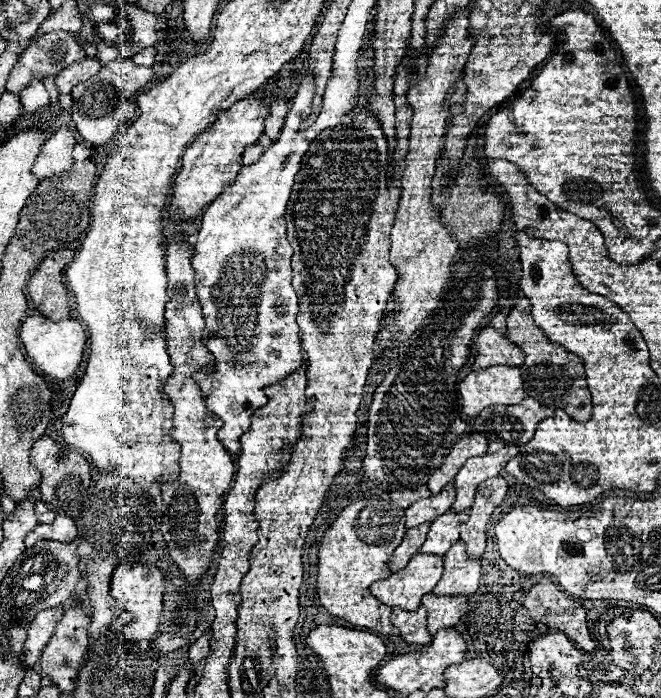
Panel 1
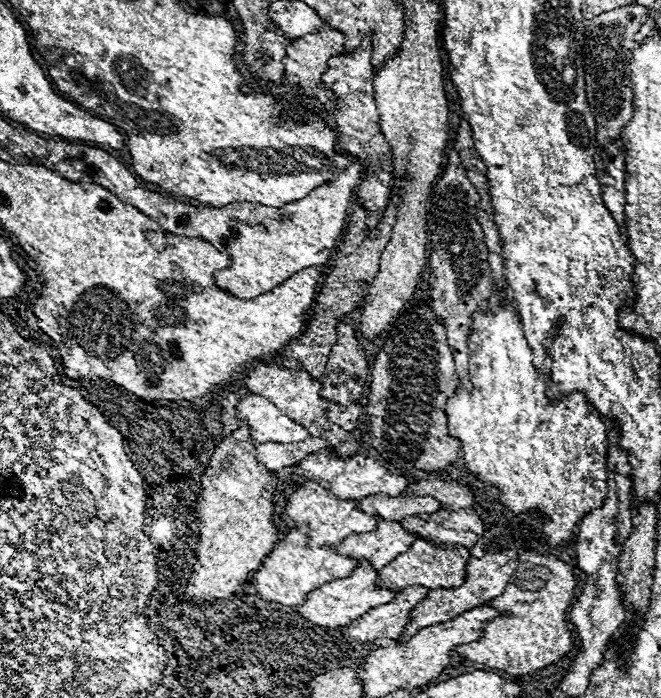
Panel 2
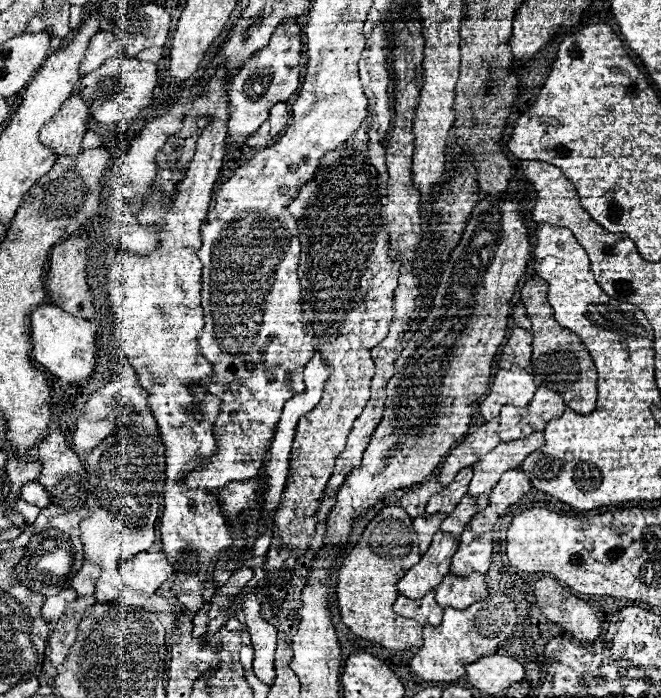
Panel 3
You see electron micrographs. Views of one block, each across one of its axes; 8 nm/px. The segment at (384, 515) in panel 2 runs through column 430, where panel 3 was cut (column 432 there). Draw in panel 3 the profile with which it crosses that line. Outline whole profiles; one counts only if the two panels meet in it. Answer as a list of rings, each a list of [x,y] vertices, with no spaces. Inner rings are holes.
[[[462,468],[452,484],[448,484],[440,494],[430,498],[430,502],[426,506],[426,512],[428,514],[434,514],[434,512],[450,514],[458,506],[462,496],[468,492],[470,480],[472,480],[472,470],[470,468]]]

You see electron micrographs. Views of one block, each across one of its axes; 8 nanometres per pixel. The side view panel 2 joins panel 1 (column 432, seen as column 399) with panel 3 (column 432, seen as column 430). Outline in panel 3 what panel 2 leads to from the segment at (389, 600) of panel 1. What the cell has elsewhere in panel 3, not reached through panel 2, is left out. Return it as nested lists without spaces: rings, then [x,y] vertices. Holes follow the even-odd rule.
[[[442,530],[436,532],[422,560],[416,566],[412,566],[406,572],[406,576],[398,582],[398,592],[406,598],[418,600],[430,590],[434,590],[450,572],[450,558],[454,556],[458,544],[460,538],[450,538],[450,534],[442,534]]]

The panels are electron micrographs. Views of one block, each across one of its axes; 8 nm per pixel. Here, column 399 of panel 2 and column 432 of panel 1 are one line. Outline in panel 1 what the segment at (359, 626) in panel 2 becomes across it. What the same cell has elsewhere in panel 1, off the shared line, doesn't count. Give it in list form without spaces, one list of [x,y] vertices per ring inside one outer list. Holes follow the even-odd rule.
[[[428,594],[422,598],[422,606],[428,610],[428,632],[434,636],[440,628],[454,626],[468,610],[468,598],[434,598]]]

